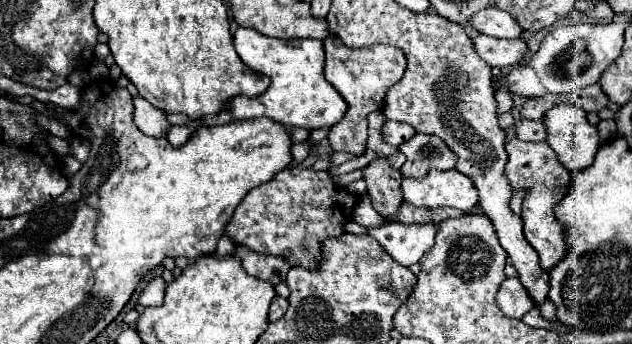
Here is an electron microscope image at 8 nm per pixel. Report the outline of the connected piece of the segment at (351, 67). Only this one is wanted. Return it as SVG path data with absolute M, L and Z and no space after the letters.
M337 37L325 39L325 79L341 93L347 103L345 117L329 131L329 143L333 151L349 155L363 155L367 145L367 115L381 109L383 97L391 85L395 85L405 71L405 57L401 49L393 45L375 45L363 49L349 49Z

